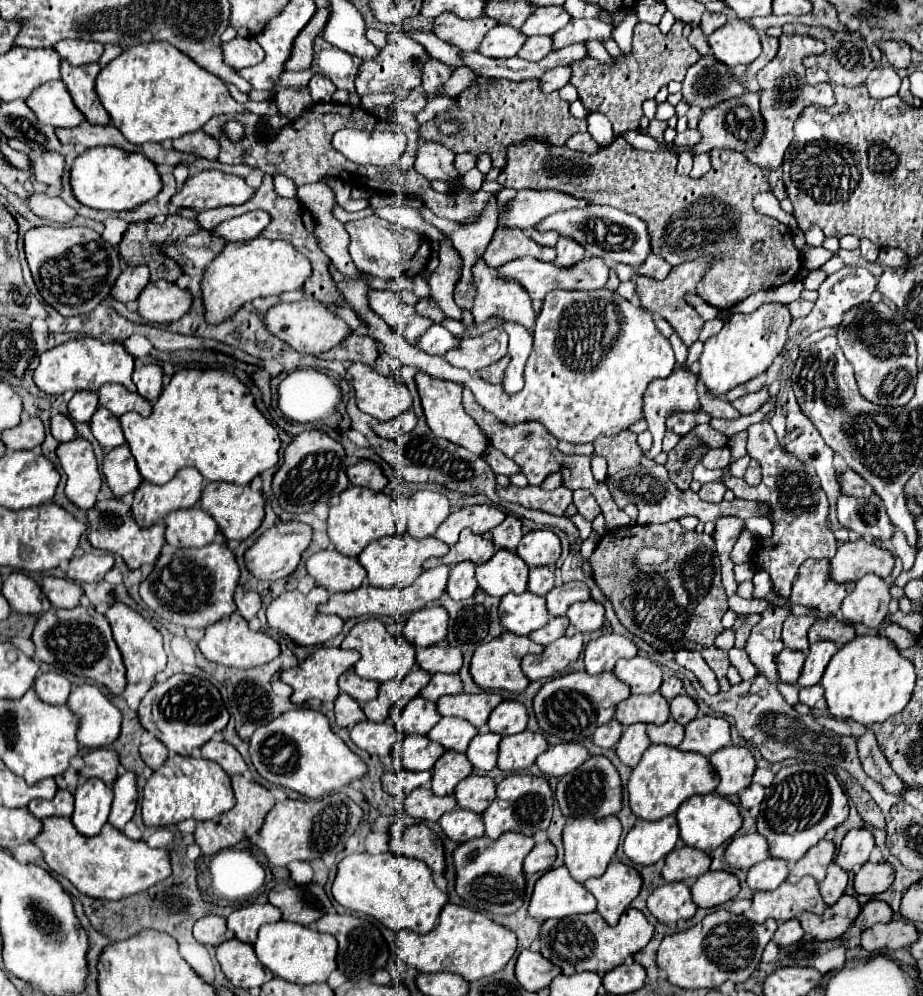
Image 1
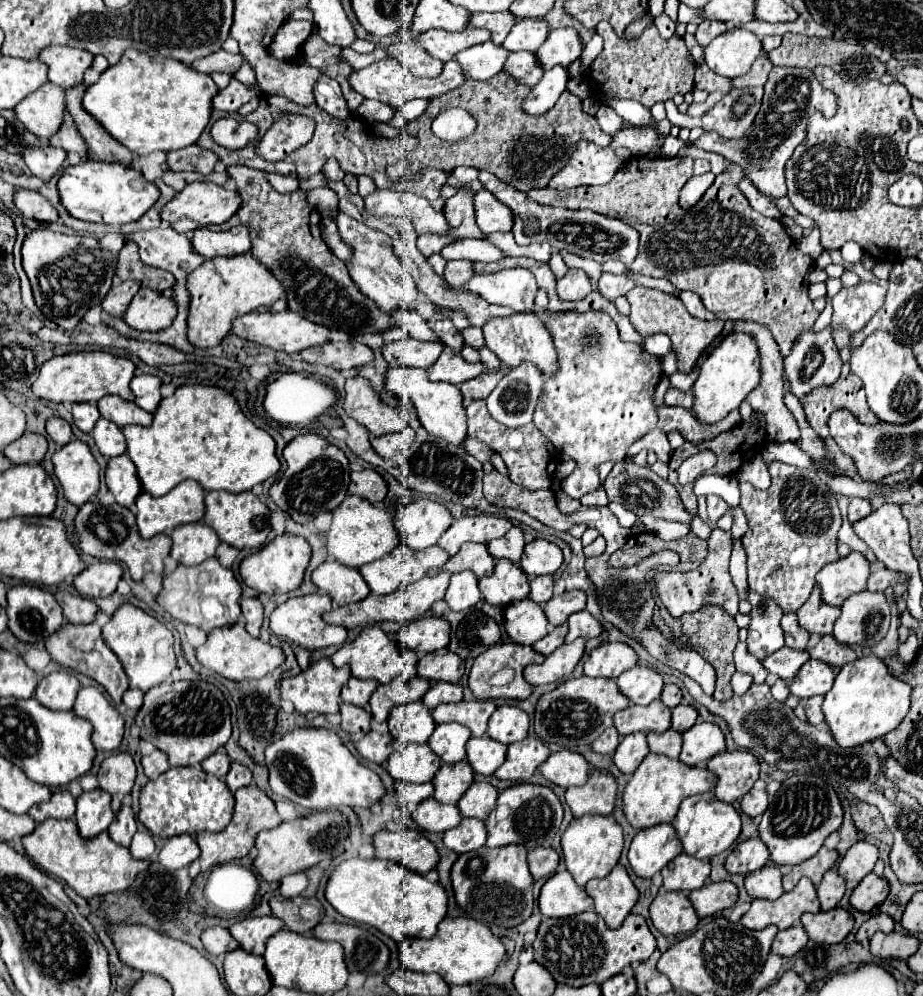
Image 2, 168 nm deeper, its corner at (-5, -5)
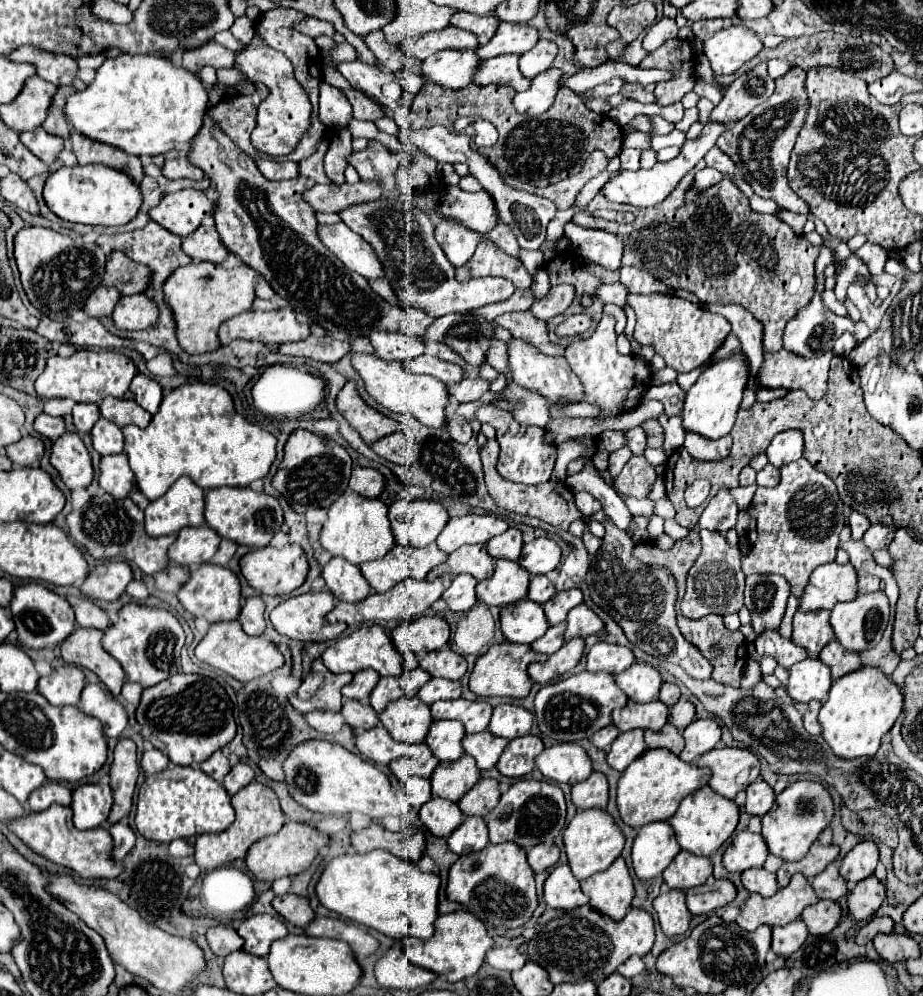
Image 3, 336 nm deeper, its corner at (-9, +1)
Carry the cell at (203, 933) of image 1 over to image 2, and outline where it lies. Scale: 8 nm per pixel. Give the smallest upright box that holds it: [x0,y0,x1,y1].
[201,927,239,955]

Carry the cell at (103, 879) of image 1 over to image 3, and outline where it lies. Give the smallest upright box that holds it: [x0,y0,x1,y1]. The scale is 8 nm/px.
[9,805,123,879]

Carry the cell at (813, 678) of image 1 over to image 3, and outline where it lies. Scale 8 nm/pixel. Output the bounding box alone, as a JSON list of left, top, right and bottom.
[787,659,831,703]

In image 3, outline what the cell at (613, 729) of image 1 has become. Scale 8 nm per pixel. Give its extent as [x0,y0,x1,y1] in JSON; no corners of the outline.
[591,725,619,751]

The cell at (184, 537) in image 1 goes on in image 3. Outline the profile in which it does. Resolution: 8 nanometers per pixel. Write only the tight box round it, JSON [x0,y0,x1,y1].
[169,525,221,567]

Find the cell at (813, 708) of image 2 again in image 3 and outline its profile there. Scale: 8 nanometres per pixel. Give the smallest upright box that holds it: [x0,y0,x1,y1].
[803,701,821,735]

